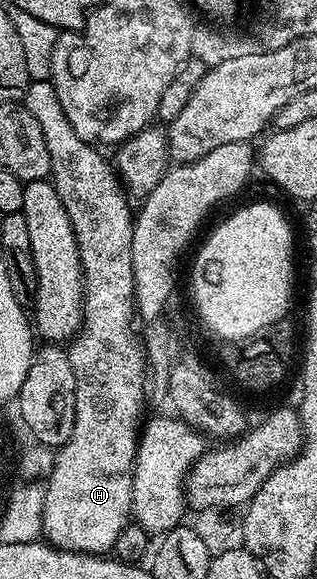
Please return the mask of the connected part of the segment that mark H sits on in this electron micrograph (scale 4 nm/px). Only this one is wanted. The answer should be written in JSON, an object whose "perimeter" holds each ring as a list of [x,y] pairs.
{"perimeter":[[[49,81],[28,82],[27,91],[24,93],[22,106],[26,107],[28,113],[41,125],[41,133],[45,133],[45,149],[49,149],[49,161],[51,162],[51,174],[49,176],[51,184],[57,189],[57,197],[61,199],[65,213],[69,215],[73,233],[77,241],[77,249],[81,259],[81,269],[83,270],[83,324],[75,338],[70,340],[66,348],[69,361],[73,365],[73,377],[75,378],[75,420],[73,421],[73,431],[69,433],[69,441],[65,441],[63,446],[54,452],[54,463],[50,474],[46,476],[45,486],[43,487],[43,526],[41,535],[46,542],[53,547],[60,547],[62,551],[76,551],[82,555],[102,555],[106,556],[112,550],[117,541],[117,533],[125,529],[131,514],[131,469],[135,465],[135,451],[139,447],[139,437],[141,434],[141,419],[139,414],[145,406],[145,388],[147,386],[147,360],[144,348],[140,340],[135,340],[135,331],[131,328],[131,322],[136,322],[137,312],[135,310],[135,290],[133,289],[133,257],[131,256],[131,238],[133,237],[133,207],[127,204],[128,194],[117,174],[116,168],[110,162],[103,160],[104,152],[96,149],[92,144],[81,141],[77,133],[73,133],[73,127],[65,117],[61,109],[61,103],[57,101],[57,93]]]}

